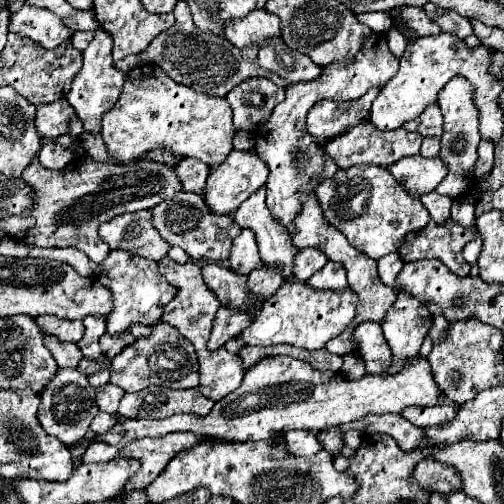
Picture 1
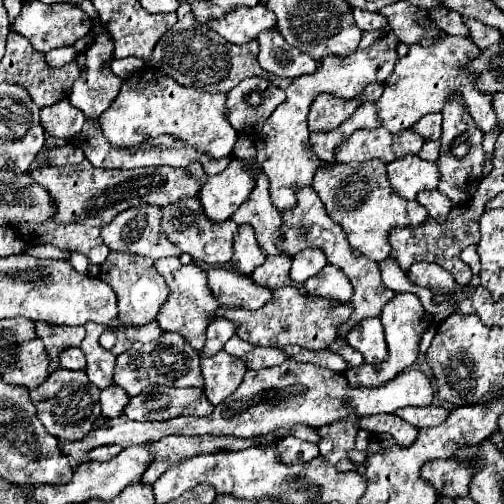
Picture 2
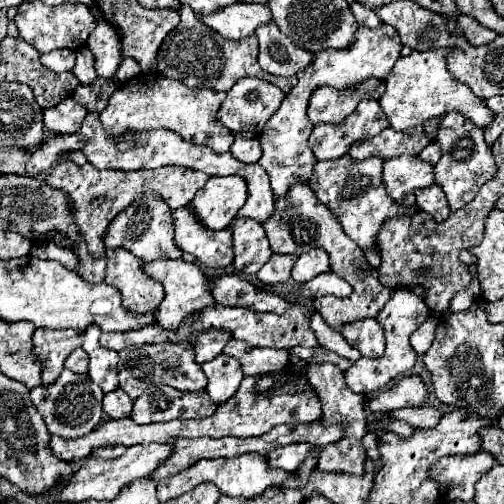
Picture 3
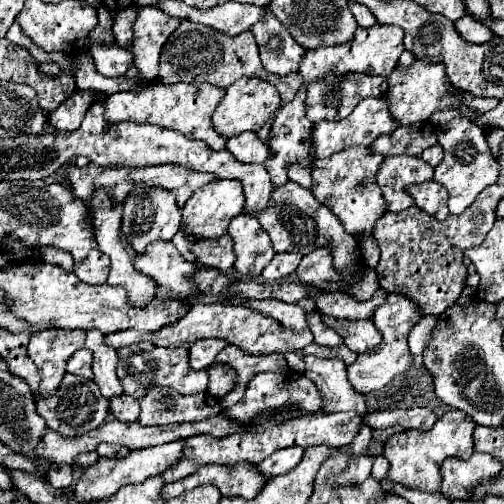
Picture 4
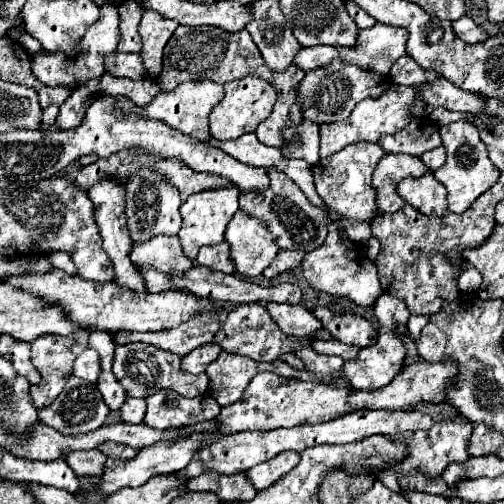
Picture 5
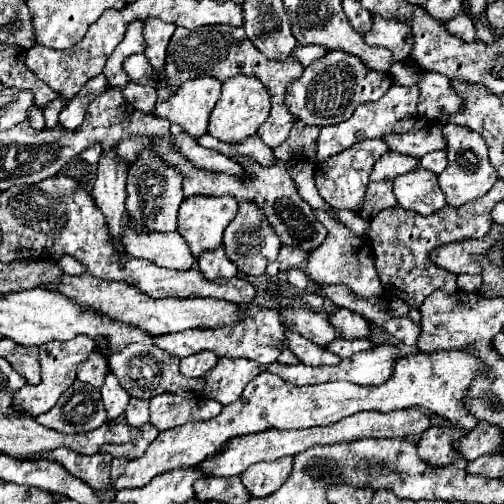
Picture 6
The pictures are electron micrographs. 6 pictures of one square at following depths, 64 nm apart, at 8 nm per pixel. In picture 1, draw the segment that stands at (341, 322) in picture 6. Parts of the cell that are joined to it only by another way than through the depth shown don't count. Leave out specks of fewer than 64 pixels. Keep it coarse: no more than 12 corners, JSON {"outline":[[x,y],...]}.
{"outline":[[360,322],[352,334],[368,374],[392,362],[378,322]]}

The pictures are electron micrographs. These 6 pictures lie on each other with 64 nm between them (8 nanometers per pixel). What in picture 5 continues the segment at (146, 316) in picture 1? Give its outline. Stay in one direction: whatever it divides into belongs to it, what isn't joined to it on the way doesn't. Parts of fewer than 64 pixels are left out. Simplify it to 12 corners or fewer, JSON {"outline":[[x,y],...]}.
{"outline":[[116,178],[88,190],[120,286],[144,292],[130,262],[126,190]]}

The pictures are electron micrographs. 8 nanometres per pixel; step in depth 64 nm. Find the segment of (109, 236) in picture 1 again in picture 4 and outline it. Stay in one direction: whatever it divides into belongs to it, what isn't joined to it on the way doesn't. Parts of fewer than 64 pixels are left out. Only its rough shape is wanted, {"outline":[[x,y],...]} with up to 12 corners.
{"outline":[[142,182],[124,200],[122,228],[136,252],[172,240],[176,196]]}

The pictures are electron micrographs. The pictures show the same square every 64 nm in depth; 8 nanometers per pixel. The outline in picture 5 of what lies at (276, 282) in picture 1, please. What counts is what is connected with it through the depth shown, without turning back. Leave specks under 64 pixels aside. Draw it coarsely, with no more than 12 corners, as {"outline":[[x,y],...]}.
{"outline":[[280,250],[264,270],[270,280],[282,272],[296,270],[304,252]]}

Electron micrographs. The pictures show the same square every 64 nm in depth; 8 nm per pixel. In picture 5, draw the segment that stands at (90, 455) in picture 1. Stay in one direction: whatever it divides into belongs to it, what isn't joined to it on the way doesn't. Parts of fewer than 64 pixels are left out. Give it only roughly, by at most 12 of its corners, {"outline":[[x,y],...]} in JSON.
{"outline":[[102,444],[110,458],[134,458],[138,450],[124,444]]}

